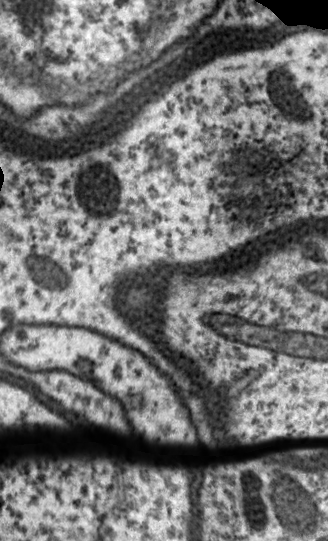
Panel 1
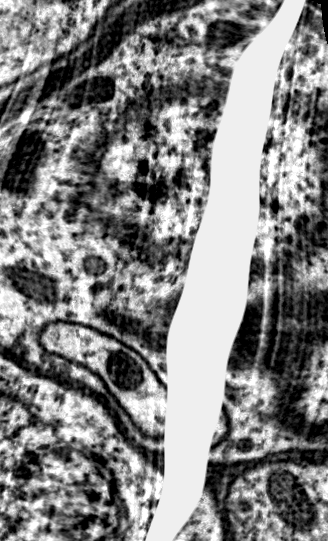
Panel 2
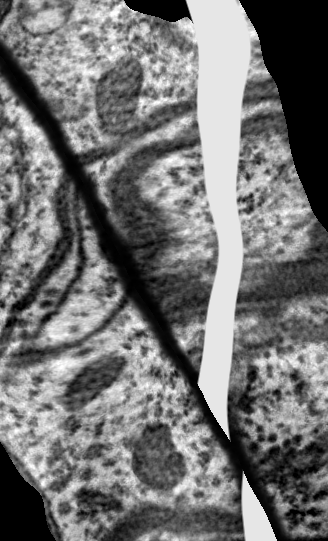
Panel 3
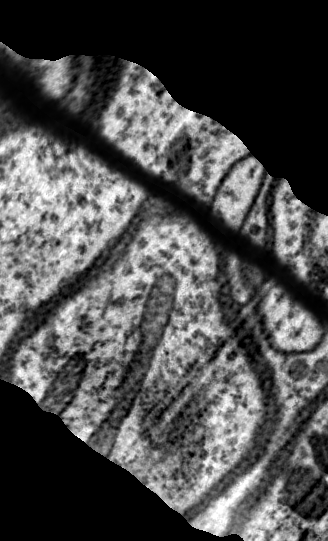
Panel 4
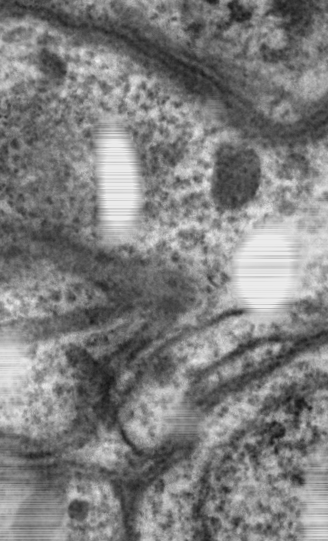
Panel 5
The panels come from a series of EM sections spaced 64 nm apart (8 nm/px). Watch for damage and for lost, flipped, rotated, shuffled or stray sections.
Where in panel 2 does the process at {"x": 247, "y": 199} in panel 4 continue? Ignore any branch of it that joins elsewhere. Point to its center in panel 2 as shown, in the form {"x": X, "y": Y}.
{"x": 151, "y": 407}

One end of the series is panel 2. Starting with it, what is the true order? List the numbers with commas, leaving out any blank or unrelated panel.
2, 3, 5, 1, 4

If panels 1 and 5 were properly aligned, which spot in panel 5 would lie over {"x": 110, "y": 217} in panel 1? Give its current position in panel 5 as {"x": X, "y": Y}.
{"x": 220, "y": 210}

